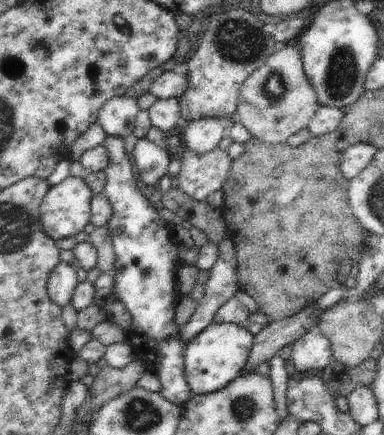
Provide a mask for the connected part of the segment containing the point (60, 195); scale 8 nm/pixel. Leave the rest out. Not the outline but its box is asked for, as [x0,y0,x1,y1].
[39,176,93,239]

